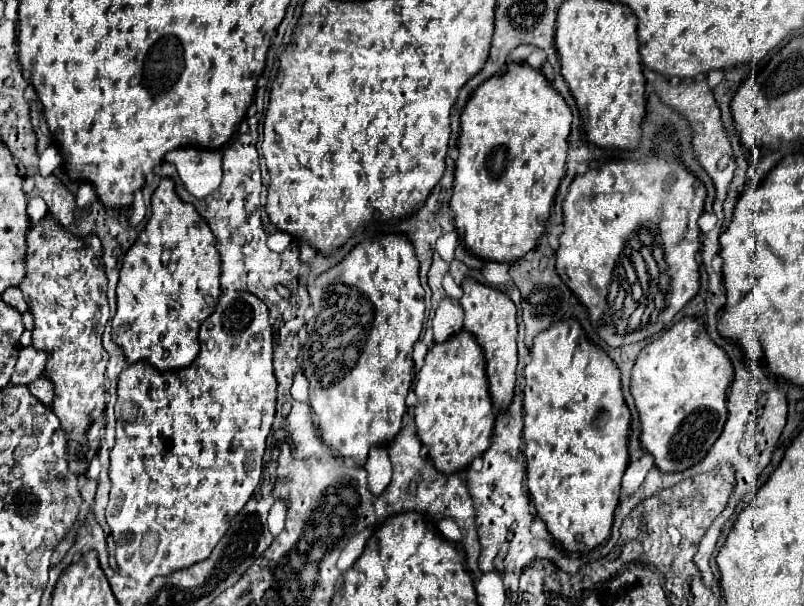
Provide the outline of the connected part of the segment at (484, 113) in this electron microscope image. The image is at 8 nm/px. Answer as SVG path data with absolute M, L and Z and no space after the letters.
M511 62L507 64L505 72L491 76L489 80L485 80L475 94L471 96L471 100L467 102L467 106L461 112L461 136L457 142L459 148L459 158L455 162L455 182L453 182L453 196L451 196L451 210L455 214L455 228L459 232L461 244L475 256L487 258L487 260L495 260L495 262L515 262L519 258L523 258L529 250L533 250L537 246L537 240L541 238L541 234L545 232L545 224L549 220L551 214L551 204L553 204L553 196L559 188L561 176L565 174L565 160L567 160L567 138L571 132L571 108L565 104L563 96L551 86L551 82L541 74L541 70L531 68L527 62Z

